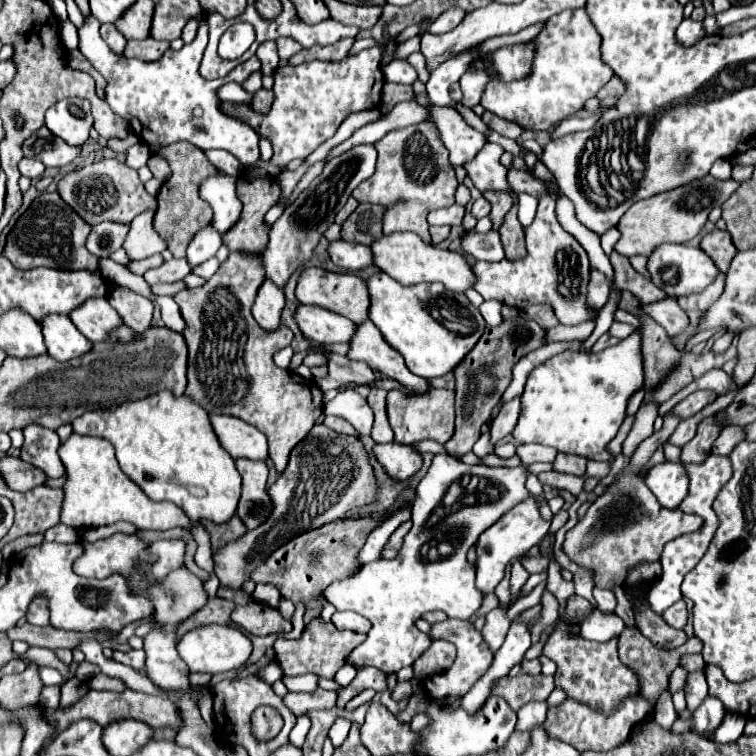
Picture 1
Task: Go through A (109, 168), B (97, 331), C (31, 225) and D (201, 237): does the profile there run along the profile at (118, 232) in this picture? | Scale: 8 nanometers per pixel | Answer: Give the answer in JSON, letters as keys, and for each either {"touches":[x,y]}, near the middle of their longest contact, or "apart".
{"A":{"touches":[110,221]},"B":"apart","C":{"touches":[87,248]},"D":"apart"}

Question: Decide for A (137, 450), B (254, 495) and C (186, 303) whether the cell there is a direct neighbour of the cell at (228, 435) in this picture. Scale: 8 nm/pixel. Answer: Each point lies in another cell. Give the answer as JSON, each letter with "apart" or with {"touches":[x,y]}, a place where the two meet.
{"A":{"touches":[218,439]},"B":{"touches":[250,459]},"C":{"touches":[247,423]}}

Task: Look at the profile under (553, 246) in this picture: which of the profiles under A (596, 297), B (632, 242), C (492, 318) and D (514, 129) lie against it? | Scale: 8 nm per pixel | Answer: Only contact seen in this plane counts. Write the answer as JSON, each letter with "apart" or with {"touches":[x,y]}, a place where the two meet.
{"A":{"touches":[588,294]},"B":"apart","C":{"touches":[495,300]},"D":"apart"}

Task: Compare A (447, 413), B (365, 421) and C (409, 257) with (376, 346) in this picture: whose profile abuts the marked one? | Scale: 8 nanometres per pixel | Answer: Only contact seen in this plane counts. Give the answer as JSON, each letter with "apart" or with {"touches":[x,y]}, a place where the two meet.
{"A":{"touches":[423,394]},"B":"apart","C":"apart"}

